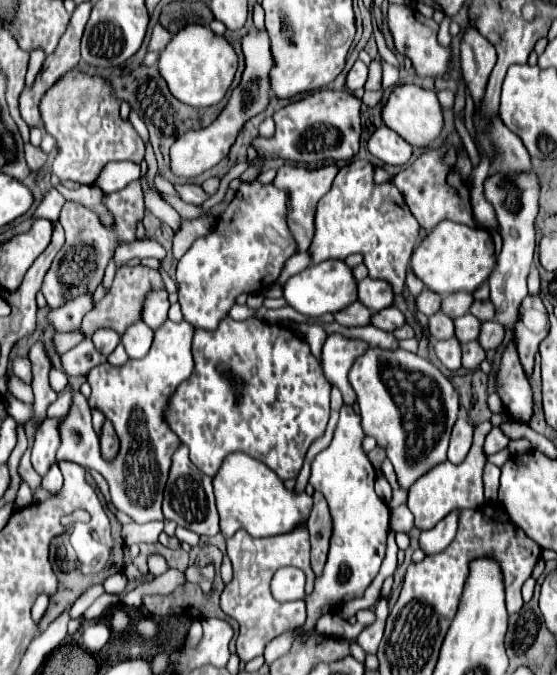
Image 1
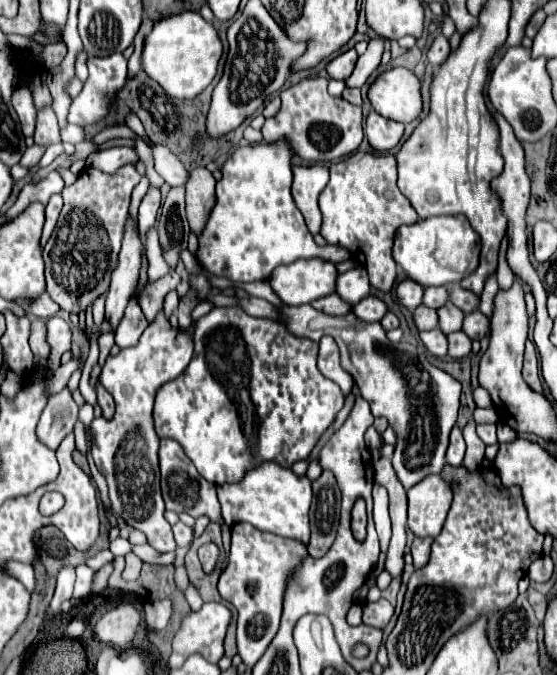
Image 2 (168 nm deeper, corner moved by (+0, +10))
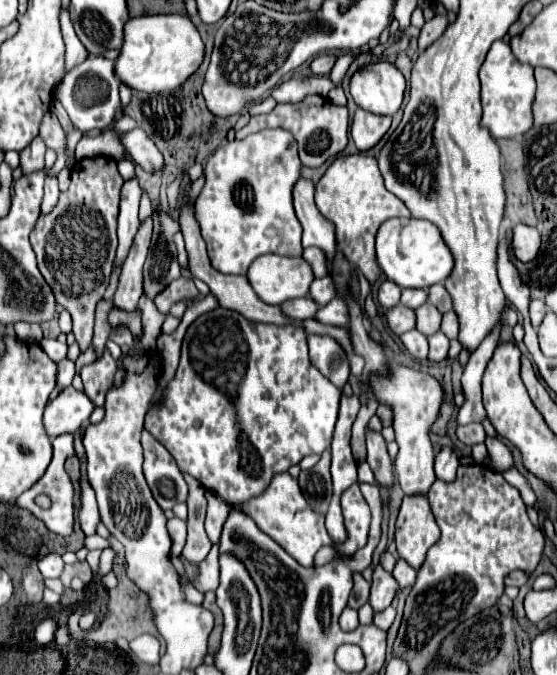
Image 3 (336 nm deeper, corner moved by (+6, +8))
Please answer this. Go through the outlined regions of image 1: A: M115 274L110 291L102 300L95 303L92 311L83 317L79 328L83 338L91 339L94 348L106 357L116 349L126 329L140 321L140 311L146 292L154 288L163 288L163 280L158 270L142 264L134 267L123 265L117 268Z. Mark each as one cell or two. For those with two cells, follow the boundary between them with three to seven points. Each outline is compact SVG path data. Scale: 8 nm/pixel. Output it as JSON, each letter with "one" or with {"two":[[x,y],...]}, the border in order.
{"A":{"two":[[120,335],[113,329],[98,329],[92,336],[92,340]]}}

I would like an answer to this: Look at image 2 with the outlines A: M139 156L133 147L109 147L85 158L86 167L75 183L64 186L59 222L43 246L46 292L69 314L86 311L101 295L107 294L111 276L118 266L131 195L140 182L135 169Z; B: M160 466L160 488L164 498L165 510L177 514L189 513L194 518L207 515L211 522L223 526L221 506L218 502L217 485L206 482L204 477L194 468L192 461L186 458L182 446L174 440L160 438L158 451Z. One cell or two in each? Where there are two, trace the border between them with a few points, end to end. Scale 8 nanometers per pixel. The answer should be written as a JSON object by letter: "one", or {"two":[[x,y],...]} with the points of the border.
{"A":{"two":[[134,165],[130,163],[124,164],[111,173],[104,172],[92,165],[86,166]]},"B":"one"}

